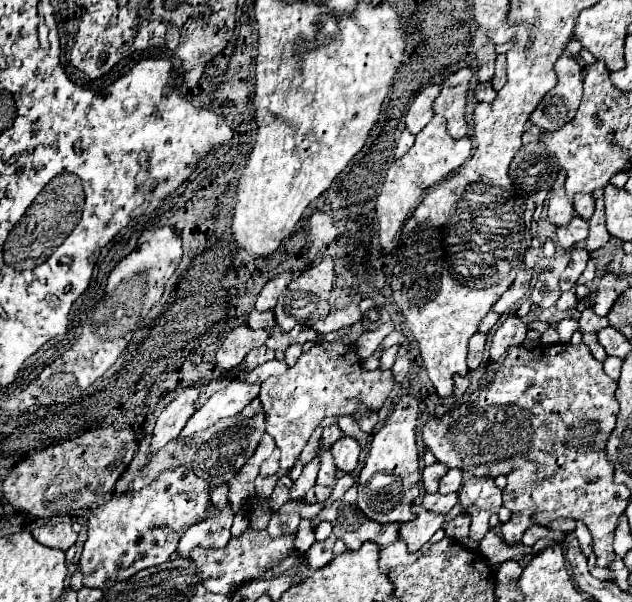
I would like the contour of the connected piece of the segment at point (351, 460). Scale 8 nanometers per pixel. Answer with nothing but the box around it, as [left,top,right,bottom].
[332,437,360,473]

